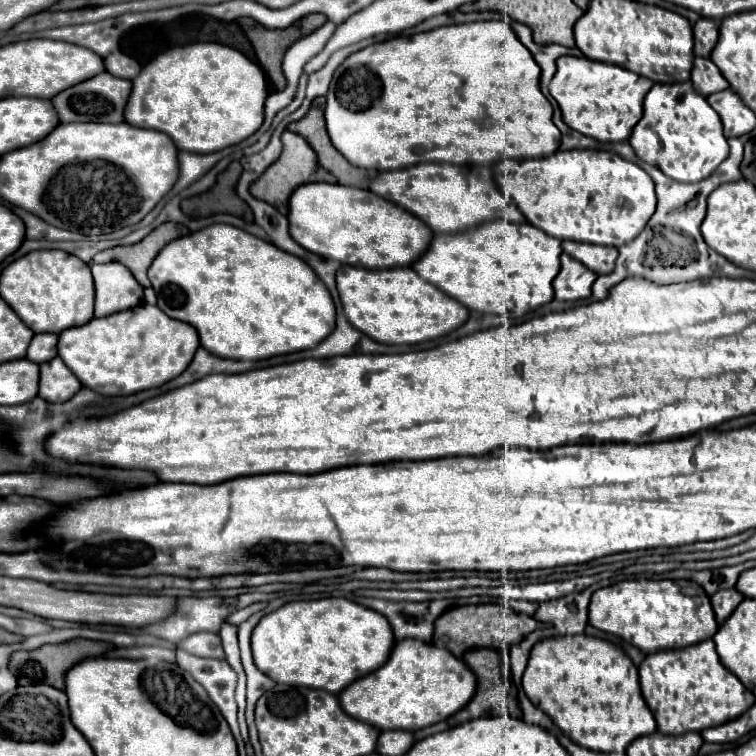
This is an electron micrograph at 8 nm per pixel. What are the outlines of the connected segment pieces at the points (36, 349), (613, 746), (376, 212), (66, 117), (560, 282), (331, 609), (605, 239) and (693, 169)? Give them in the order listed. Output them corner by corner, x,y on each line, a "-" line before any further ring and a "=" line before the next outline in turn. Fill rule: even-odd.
39,333
33,337
29,349
27,349
27,359
35,361
35,363
43,363
43,361
51,361
51,357
57,355
57,335
53,333
=
565,635
539,641
523,673
523,691
571,741
597,753
625,753
633,739
657,729
641,695
635,665
617,645
603,639
=
307,183
289,199
289,233
295,241
327,259
363,269
409,267
429,247
433,233
415,215
377,197
371,191
331,183
=
99,73
93,79
87,79
79,85
73,85
71,89
61,91
51,101
59,113
61,123
73,123
73,121
97,121
97,123
123,123
125,117
125,105
131,95
133,83
127,79
119,79
111,73
=
561,255
561,271
553,281
555,299
559,301
579,301
591,297
591,285
595,283
597,273
591,273
585,265
573,257
=
335,597
287,603
265,615
251,637
255,665
275,683
325,689
333,695
385,665
393,645
395,637
383,615
=
557,151
543,159
503,159
495,167
495,179
533,227
557,239
625,245
643,231
657,205
651,177
611,151
=
691,81
655,83
645,97
643,119
635,125
629,143
641,161
659,167
667,177
681,183
697,183
709,177
729,155
719,115
703,95
695,93

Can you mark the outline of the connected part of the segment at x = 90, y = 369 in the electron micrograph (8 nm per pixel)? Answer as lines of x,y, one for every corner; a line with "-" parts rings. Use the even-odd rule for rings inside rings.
147,303
137,305
135,309
113,313
109,317
91,319
87,325
81,327
65,329
59,335
59,345
57,345
59,357
75,373
75,377
79,377
81,385
99,395
131,395
143,389
161,387
163,383
175,379
187,369
197,347
199,347
199,337
195,329
191,329
191,325
175,321
167,317
159,307

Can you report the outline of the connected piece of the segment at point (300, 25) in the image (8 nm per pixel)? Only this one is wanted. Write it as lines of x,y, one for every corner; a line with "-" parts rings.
307,15
305,19
287,27
287,31
275,31
251,19
239,19
239,25
243,27
245,35
253,43
261,69
267,73
267,77
277,89
285,89
287,85
281,69
283,53
291,47
293,41
299,41
299,37
303,37
305,33
313,33
315,29
319,29
319,25
325,25
325,23
327,23
327,17
323,15

